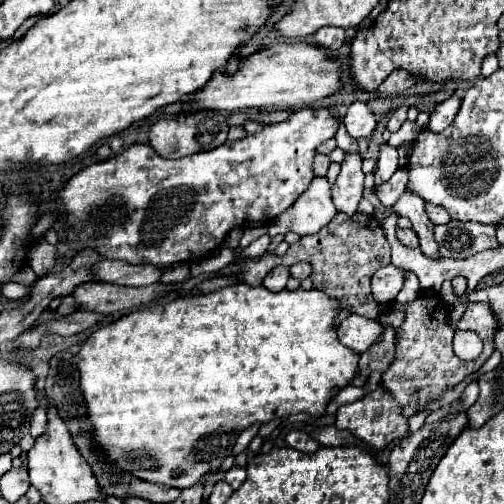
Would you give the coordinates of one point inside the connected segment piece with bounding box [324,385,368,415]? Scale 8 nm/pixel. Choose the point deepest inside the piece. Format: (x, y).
(349, 394)

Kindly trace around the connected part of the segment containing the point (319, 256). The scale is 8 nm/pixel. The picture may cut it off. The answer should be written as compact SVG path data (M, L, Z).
M338 213L326 227L320 229L320 233L306 235L298 243L294 243L284 257L262 255L256 259L246 259L240 263L240 269L234 275L240 283L256 287L262 285L262 279L268 271L272 271L272 267L292 267L300 261L308 261L312 265L310 279L314 283L314 289L338 297L344 309L350 309L352 313L362 315L366 319L376 319L380 315L380 307L370 291L370 279L378 267L386 267L390 263L390 243L384 235L384 229L374 217L362 213L348 217L344 213Z

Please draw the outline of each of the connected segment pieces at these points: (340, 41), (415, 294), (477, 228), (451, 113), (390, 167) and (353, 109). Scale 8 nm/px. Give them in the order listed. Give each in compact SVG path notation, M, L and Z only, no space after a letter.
M322 27L314 33L312 37L320 47L324 49L330 49L330 51L336 51L344 45L346 41L346 31L344 29L338 29L338 27Z
M406 273L406 281L404 281L404 287L402 291L396 295L396 303L404 305L404 303L410 303L414 299L420 297L420 285L418 285L418 279L412 275L412 273Z
M452 221L442 227L436 225L434 235L440 245L440 255L452 259L468 259L470 255L476 255L480 251L500 247L496 239L496 227L474 221Z
M452 95L450 99L446 99L444 103L440 103L434 111L432 111L432 115L430 115L430 123L428 123L428 131L434 131L434 133L440 133L440 131L444 131L444 127L448 127L452 121L454 121L454 117L456 117L456 113L458 113L458 107L460 107L460 99L456 97L456 95Z
M388 143L382 145L380 149L380 155L378 155L378 165L376 165L376 171L374 171L374 181L376 185L380 187L382 183L386 183L394 171L398 169L398 151L394 147L390 147Z
M356 101L348 107L346 115L344 115L344 125L346 131L354 137L354 139L362 139L372 135L372 131L376 129L376 117L374 113L368 109L366 103Z

